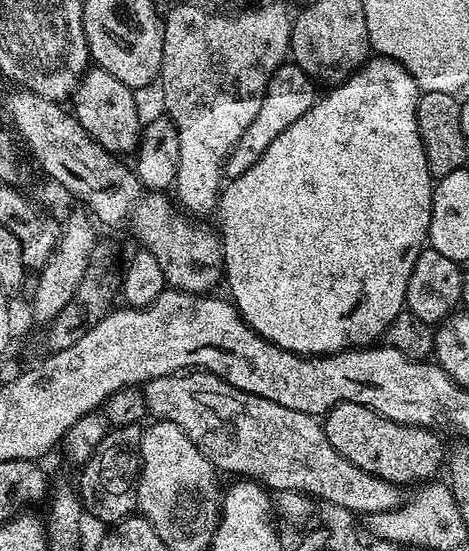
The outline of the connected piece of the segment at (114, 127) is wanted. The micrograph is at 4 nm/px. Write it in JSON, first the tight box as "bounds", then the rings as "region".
{"bounds":[72,67,144,155],"region":[[[90,67],[72,94],[72,112],[80,127],[84,127],[90,138],[103,145],[108,152],[115,155],[133,154],[138,148],[144,124],[143,118],[138,118],[138,101],[134,97],[137,97],[135,90],[120,83],[120,79],[108,75],[108,71]]]}

